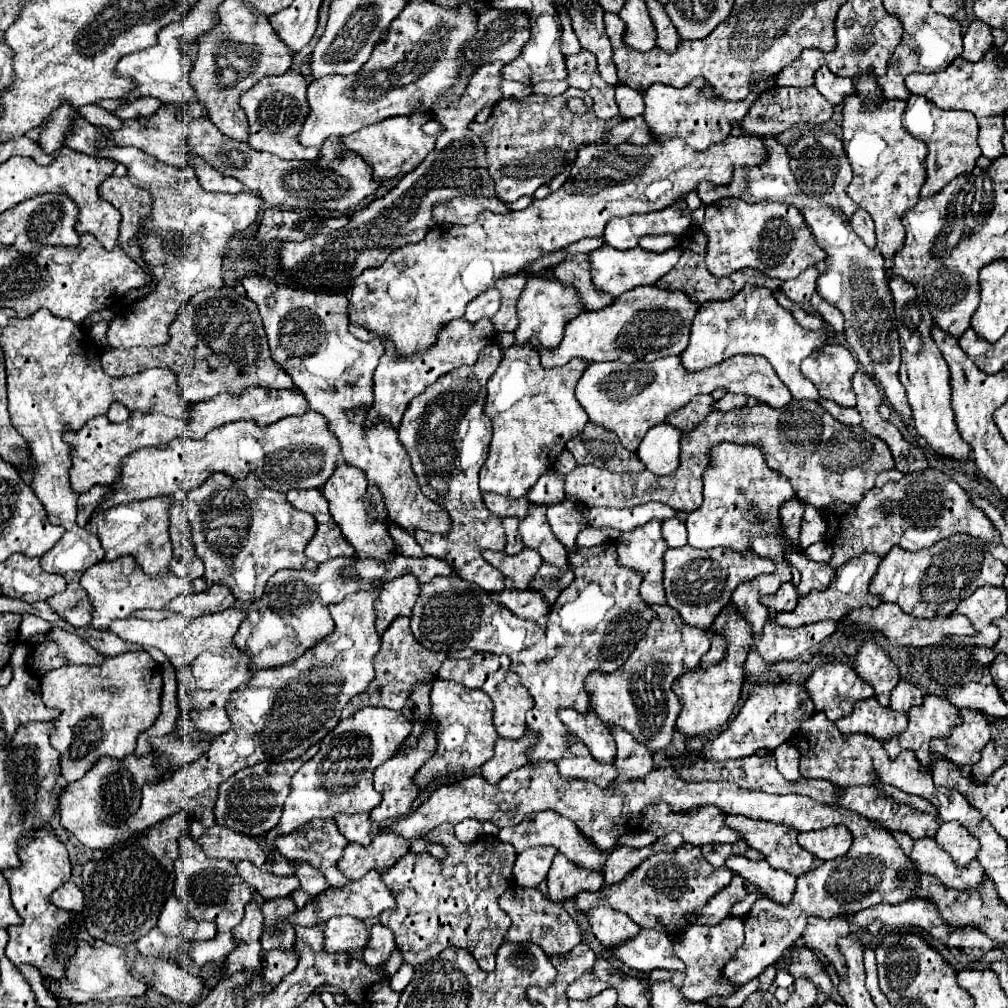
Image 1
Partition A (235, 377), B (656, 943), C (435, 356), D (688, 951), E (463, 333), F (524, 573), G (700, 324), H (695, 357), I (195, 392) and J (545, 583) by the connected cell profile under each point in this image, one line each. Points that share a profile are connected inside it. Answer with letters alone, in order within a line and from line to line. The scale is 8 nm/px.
A I
B
C E
D
F
G H
J

